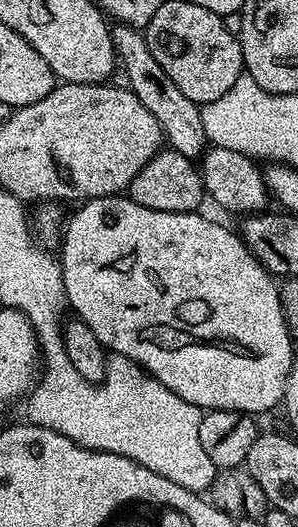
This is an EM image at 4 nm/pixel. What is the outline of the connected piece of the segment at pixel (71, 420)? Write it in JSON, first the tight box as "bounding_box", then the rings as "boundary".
{"bounding_box":[24,355,219,494],"boundary":[[[113,355],[108,358],[108,373],[104,381],[111,385],[119,385],[119,391],[101,391],[103,393],[101,399],[97,397],[85,399],[85,395],[63,395],[63,391],[53,391],[53,387],[38,387],[34,384],[24,402],[24,405],[26,404],[24,420],[30,425],[55,431],[71,439],[75,444],[83,446],[84,449],[123,455],[147,467],[147,471],[155,471],[155,475],[163,475],[163,479],[171,479],[171,483],[179,483],[179,487],[192,493],[204,494],[212,490],[219,471],[215,463],[211,463],[207,451],[203,451],[202,445],[199,444],[202,410],[179,399],[179,395],[163,387],[163,383],[156,381],[141,366],[126,357]]]}

